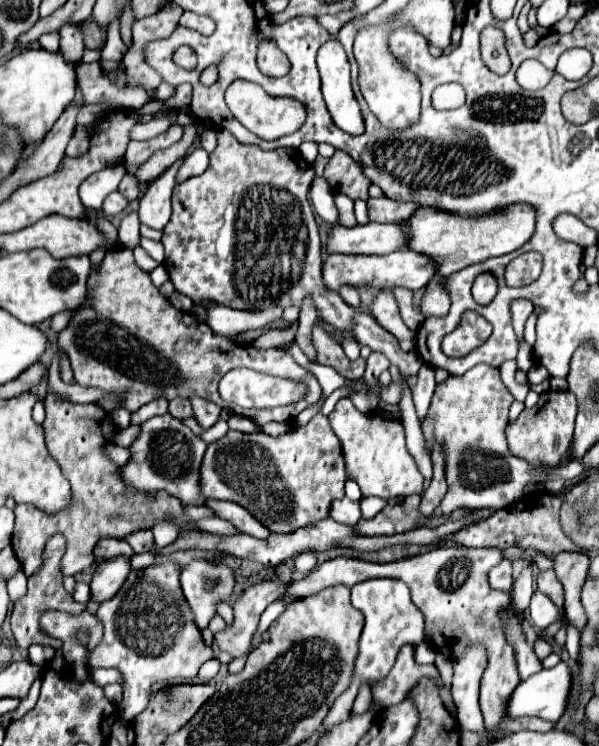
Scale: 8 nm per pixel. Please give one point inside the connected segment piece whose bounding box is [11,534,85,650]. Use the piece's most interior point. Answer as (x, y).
(46, 592)

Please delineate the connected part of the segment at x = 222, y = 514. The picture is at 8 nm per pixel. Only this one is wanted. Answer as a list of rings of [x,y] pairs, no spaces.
[[[209,500],[207,506],[223,520],[231,522],[239,532],[249,534],[253,538],[267,538],[269,532],[265,530],[265,526],[261,526],[245,508],[241,508],[235,502],[223,502],[223,500]]]

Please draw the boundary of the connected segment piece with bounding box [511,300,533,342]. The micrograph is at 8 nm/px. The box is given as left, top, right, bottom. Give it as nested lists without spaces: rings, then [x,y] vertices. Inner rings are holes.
[[[517,300],[511,306],[511,314],[513,314],[513,320],[515,320],[515,334],[517,334],[519,342],[523,342],[525,322],[531,316],[531,312],[533,312],[533,304],[529,300]]]

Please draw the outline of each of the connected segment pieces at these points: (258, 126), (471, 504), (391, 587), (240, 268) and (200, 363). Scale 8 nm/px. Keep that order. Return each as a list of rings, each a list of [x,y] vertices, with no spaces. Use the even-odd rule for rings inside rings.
[[[235,80],[227,92],[225,92],[225,102],[233,116],[251,132],[259,134],[263,140],[277,140],[285,134],[291,134],[299,130],[305,122],[305,108],[301,108],[301,102],[285,96],[269,96],[261,86],[245,80]]]
[[[477,364],[463,376],[449,376],[433,394],[429,416],[423,422],[423,436],[427,448],[433,442],[445,446],[445,468],[449,490],[437,510],[431,514],[451,516],[459,508],[505,508],[523,498],[527,484],[537,482],[533,472],[551,470],[551,466],[529,464],[523,458],[511,456],[505,440],[505,426],[509,422],[509,406],[513,402],[511,392],[499,378],[499,370],[487,364]]]
[[[373,578],[373,580],[359,582],[351,588],[351,604],[357,610],[361,610],[365,616],[365,628],[363,628],[361,642],[359,642],[359,656],[355,662],[355,674],[353,674],[351,688],[345,694],[341,694],[337,698],[337,702],[333,704],[333,708],[329,710],[329,714],[323,722],[323,728],[349,718],[351,706],[353,706],[353,700],[357,696],[361,682],[373,684],[373,682],[385,678],[385,674],[393,668],[395,656],[403,644],[421,644],[423,614],[417,610],[417,606],[413,606],[413,602],[409,598],[409,588],[401,580]]]
[[[227,130],[217,132],[217,136],[219,142],[211,152],[209,168],[201,176],[177,184],[173,190],[173,216],[163,228],[161,244],[165,246],[163,266],[167,268],[175,290],[189,296],[195,304],[217,302],[221,306],[251,312],[271,306],[301,308],[303,300],[311,296],[319,320],[339,330],[351,330],[359,344],[385,354],[389,362],[401,370],[403,378],[417,374],[423,361],[416,351],[403,352],[397,338],[387,330],[381,330],[381,326],[373,322],[371,314],[349,306],[339,294],[329,294],[329,290],[325,290],[325,284],[321,282],[321,240],[315,214],[307,200],[313,180],[309,162],[293,148],[261,150],[253,144],[241,144]]]
[[[117,246],[109,250],[101,266],[97,270],[91,268],[87,288],[87,300],[59,332],[59,350],[69,356],[77,384],[121,392],[123,408],[131,412],[157,398],[191,398],[195,394],[225,408],[227,402],[221,400],[217,384],[229,370],[239,366],[279,378],[293,378],[307,386],[307,394],[295,404],[259,412],[235,412],[255,424],[273,420],[285,422],[321,398],[321,386],[315,376],[301,368],[289,352],[241,346],[239,342],[213,334],[207,324],[195,320],[189,312],[171,306],[171,302],[153,286],[149,274],[135,264],[133,250],[129,248]]]

